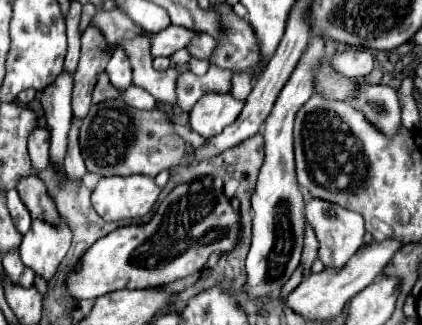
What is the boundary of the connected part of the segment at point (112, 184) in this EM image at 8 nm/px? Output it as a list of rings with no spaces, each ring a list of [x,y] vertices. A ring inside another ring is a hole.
[[[128,176],[128,178],[102,178],[94,190],[92,204],[94,210],[108,222],[116,220],[138,220],[144,218],[156,204],[160,196],[160,188],[154,184],[154,178],[148,176]]]

